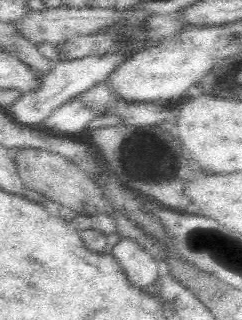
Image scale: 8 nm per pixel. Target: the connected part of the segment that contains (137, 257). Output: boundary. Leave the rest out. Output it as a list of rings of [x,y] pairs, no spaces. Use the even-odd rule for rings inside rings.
[[[119,239],[115,246],[109,247],[109,254],[121,267],[129,285],[138,289],[149,289],[157,274],[164,269],[139,243],[131,239]]]

